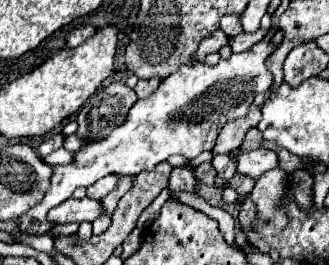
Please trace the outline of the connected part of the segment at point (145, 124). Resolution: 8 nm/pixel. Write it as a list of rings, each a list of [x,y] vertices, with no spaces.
[[[259,41],[243,53],[233,53],[229,59],[219,59],[217,65],[195,61],[193,65],[181,65],[173,75],[161,81],[157,91],[147,99],[139,99],[131,109],[123,125],[115,127],[107,137],[95,139],[83,145],[69,165],[55,165],[51,185],[43,195],[43,201],[17,219],[19,233],[45,235],[55,223],[47,219],[51,207],[57,207],[73,195],[77,187],[89,187],[105,175],[139,175],[153,169],[169,155],[183,155],[187,159],[197,157],[203,151],[211,151],[221,127],[229,119],[237,119],[249,111],[253,97],[271,87],[273,79],[265,67],[265,59],[277,49],[271,41]]]

